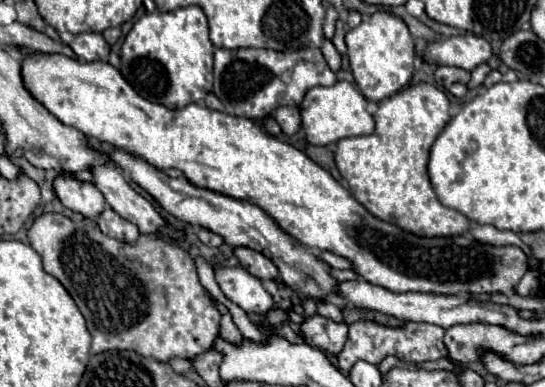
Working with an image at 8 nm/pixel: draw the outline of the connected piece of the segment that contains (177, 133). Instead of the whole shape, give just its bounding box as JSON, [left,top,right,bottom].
[21,54,527,296]

